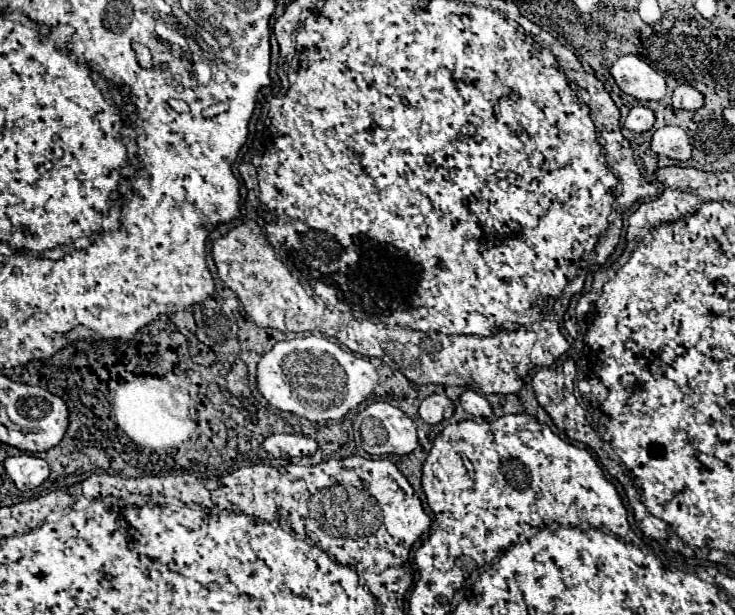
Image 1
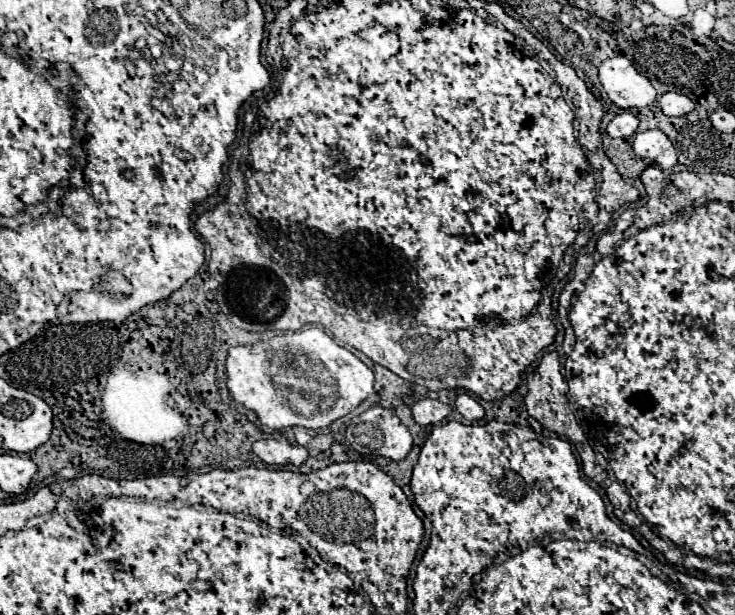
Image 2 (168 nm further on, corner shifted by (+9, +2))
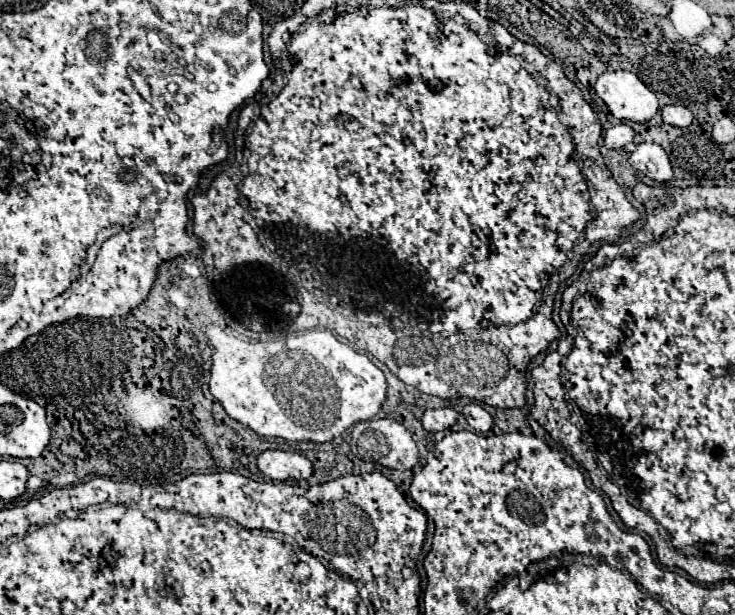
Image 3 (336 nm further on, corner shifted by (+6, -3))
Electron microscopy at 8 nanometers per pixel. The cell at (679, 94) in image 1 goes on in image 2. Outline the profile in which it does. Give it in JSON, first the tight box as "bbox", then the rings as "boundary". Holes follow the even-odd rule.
{"bbox":[660,91,694,117],"boundary":[[[668,91],[660,97],[660,107],[664,111],[664,115],[674,115],[674,117],[682,117],[688,115],[694,109],[694,101],[682,93],[674,93]]]}

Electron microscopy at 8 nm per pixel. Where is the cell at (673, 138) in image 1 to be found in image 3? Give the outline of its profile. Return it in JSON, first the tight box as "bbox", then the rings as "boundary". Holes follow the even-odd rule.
{"bbox":[629,142,673,182],"boundary":[[[643,142],[631,152],[629,164],[657,182],[669,182],[673,178],[673,168],[665,150],[651,142]]]}

